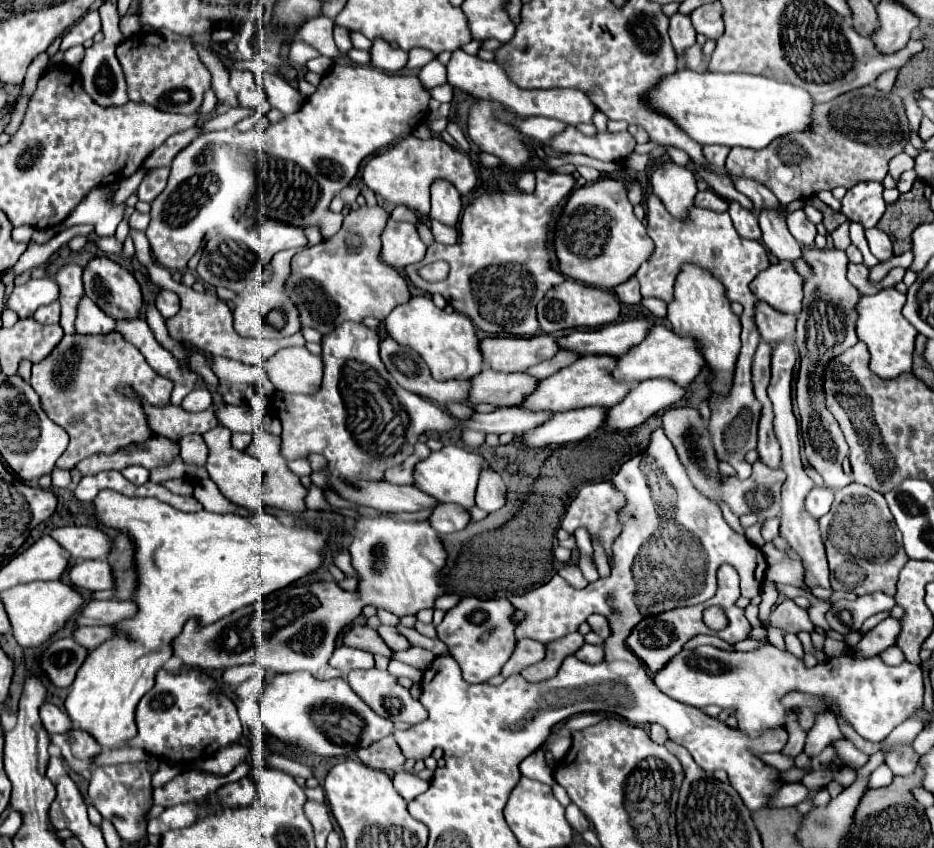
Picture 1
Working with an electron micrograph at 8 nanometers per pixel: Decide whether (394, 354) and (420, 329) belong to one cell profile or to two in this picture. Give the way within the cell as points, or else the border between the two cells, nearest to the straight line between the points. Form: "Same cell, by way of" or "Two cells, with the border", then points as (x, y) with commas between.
Two cells, with the border (385, 336), (392, 337), (398, 344), (409, 346), (413, 351), (416, 351), (428, 365), (433, 379), (437, 381), (469, 380)

